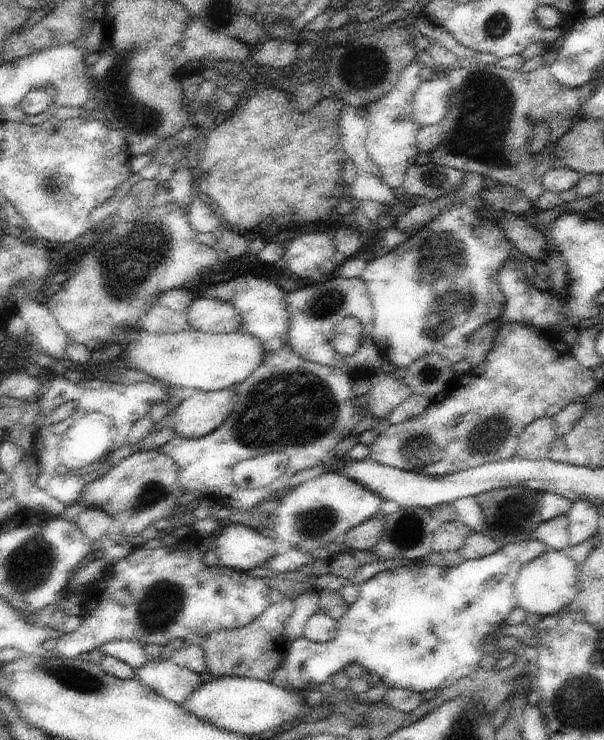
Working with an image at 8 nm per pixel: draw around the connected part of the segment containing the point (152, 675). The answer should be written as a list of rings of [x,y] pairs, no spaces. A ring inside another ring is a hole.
[[[171,658],[148,661],[137,670],[137,677],[144,686],[179,705],[203,684],[197,672],[176,664]]]

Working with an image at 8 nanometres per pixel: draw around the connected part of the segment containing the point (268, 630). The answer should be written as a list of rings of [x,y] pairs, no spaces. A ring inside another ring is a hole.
[[[284,598],[269,607],[256,620],[243,627],[219,630],[207,636],[202,647],[206,654],[208,671],[216,677],[250,677],[271,683],[274,673],[284,665],[291,641],[284,636],[290,616],[295,611],[296,598]]]

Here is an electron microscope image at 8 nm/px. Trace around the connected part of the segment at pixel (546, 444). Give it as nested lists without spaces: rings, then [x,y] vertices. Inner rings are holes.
[[[544,416],[540,420],[534,420],[520,435],[516,456],[530,460],[546,460],[556,439],[554,417]]]

